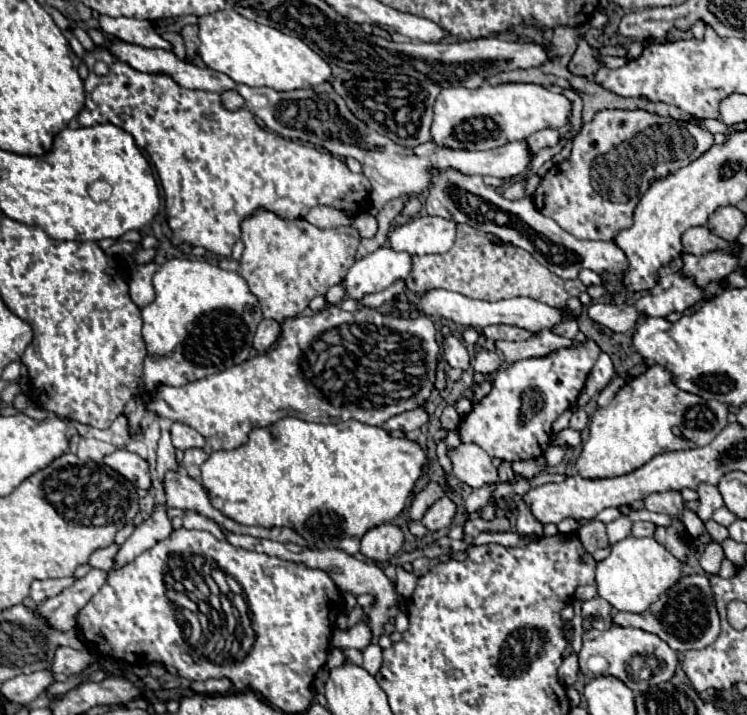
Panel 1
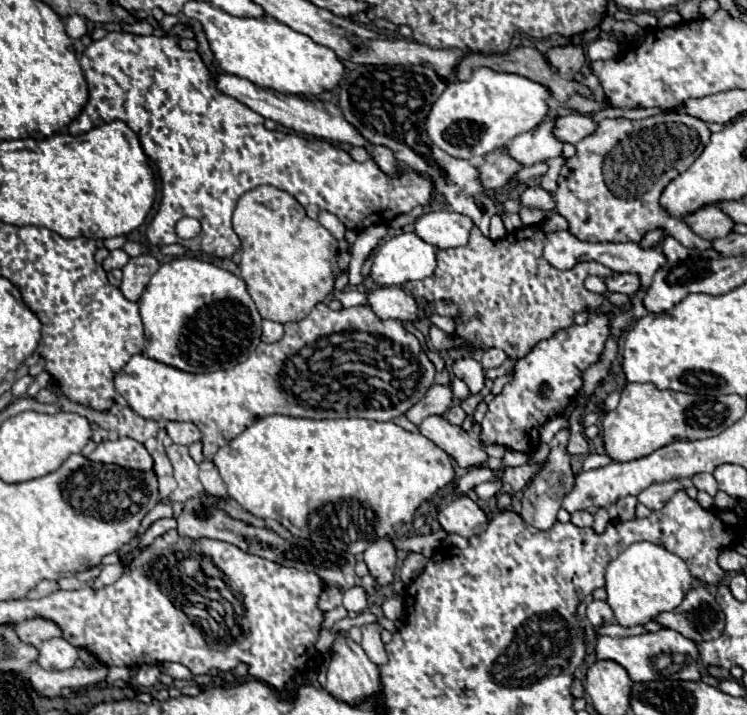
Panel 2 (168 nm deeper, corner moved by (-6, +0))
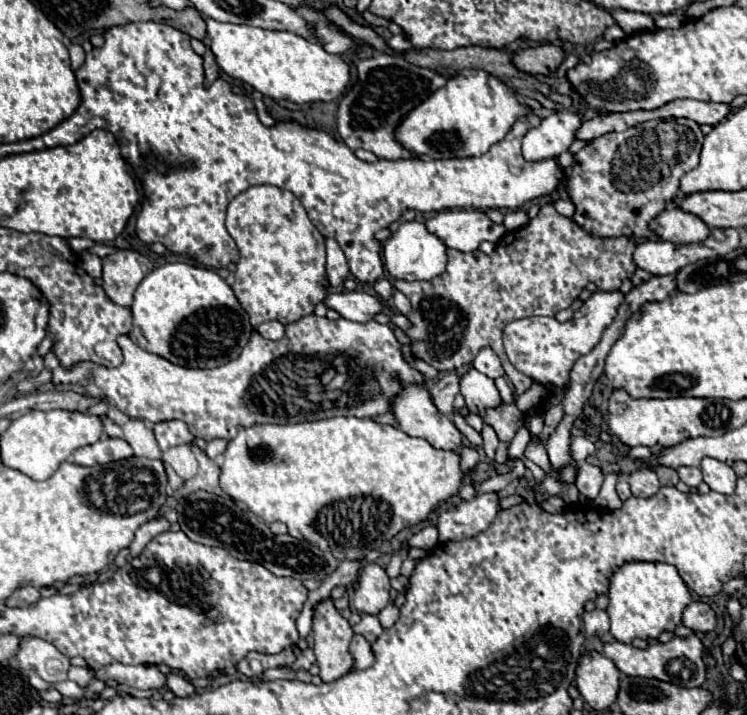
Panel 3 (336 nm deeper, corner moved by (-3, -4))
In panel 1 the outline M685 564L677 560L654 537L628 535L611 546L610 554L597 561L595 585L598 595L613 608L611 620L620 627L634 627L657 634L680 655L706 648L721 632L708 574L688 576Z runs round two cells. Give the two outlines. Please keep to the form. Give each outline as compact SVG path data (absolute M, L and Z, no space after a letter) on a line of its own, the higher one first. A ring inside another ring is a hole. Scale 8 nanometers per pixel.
M628 535L611 546L607 558L597 561L595 585L598 595L610 603L613 611L641 613L680 581L685 574L682 568L685 568L685 564L677 560L662 544L658 544L654 537L636 538Z
M688 573L682 575L680 581L653 605L650 605L645 612L619 613L613 611L611 620L620 627L634 627L657 634L680 655L689 650L706 648L720 635L721 618L717 611L708 574L700 574L702 576L688 576Z

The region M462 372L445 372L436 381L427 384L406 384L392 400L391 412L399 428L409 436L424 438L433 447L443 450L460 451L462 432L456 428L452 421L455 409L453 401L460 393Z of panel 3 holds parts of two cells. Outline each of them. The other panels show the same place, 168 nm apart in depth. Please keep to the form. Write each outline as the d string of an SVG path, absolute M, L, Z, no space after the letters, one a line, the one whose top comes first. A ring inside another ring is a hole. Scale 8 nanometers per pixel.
M445 372L429 384L428 390L433 398L434 406L441 414L451 416L454 413L453 401L460 393L461 380L462 372Z
M406 384L392 400L391 412L397 421L399 428L409 436L424 438L433 447L443 450L460 451L462 432L453 424L450 415L441 414L434 406L433 398L428 390L427 384Z

